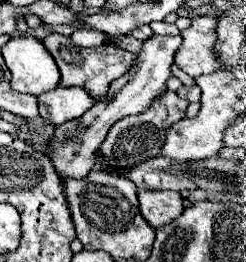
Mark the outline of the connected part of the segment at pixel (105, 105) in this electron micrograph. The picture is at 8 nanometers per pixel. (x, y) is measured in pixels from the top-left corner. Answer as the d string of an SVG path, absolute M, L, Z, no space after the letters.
M153 35L151 39L143 41L143 51L137 55L133 67L129 73L125 73L125 77L117 79L111 83L109 95L103 103L95 103L81 119L75 121L67 121L63 125L55 127L55 135L47 145L47 155L51 157L57 173L61 175L61 179L65 177L85 177L95 161L93 161L93 153L101 147L107 131L111 129L111 125L119 119L123 119L125 115L135 115L145 111L151 101L159 95L165 93L165 81L171 77L171 63L173 57L177 53L181 45L181 35L175 37L161 37L161 35Z

